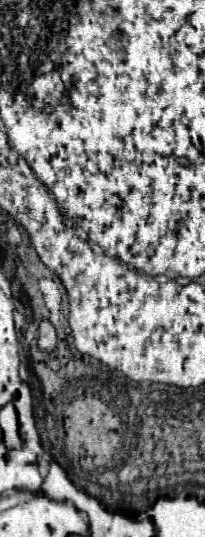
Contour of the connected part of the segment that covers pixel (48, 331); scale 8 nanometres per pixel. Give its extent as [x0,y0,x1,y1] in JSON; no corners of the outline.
[38,320,56,350]

